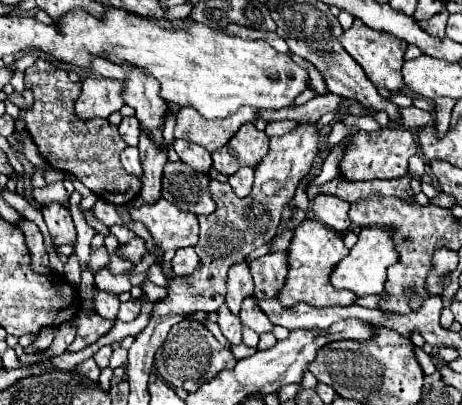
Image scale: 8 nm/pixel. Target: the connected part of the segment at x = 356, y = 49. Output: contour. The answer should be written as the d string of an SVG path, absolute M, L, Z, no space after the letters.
M355 18L353 26L341 34L341 44L361 64L367 78L377 88L387 88L387 90L403 88L401 66L403 66L403 54L407 50L407 42L401 42L399 38L393 38L389 34L381 34L379 30L369 30L369 26L363 26L363 22L357 22Z

